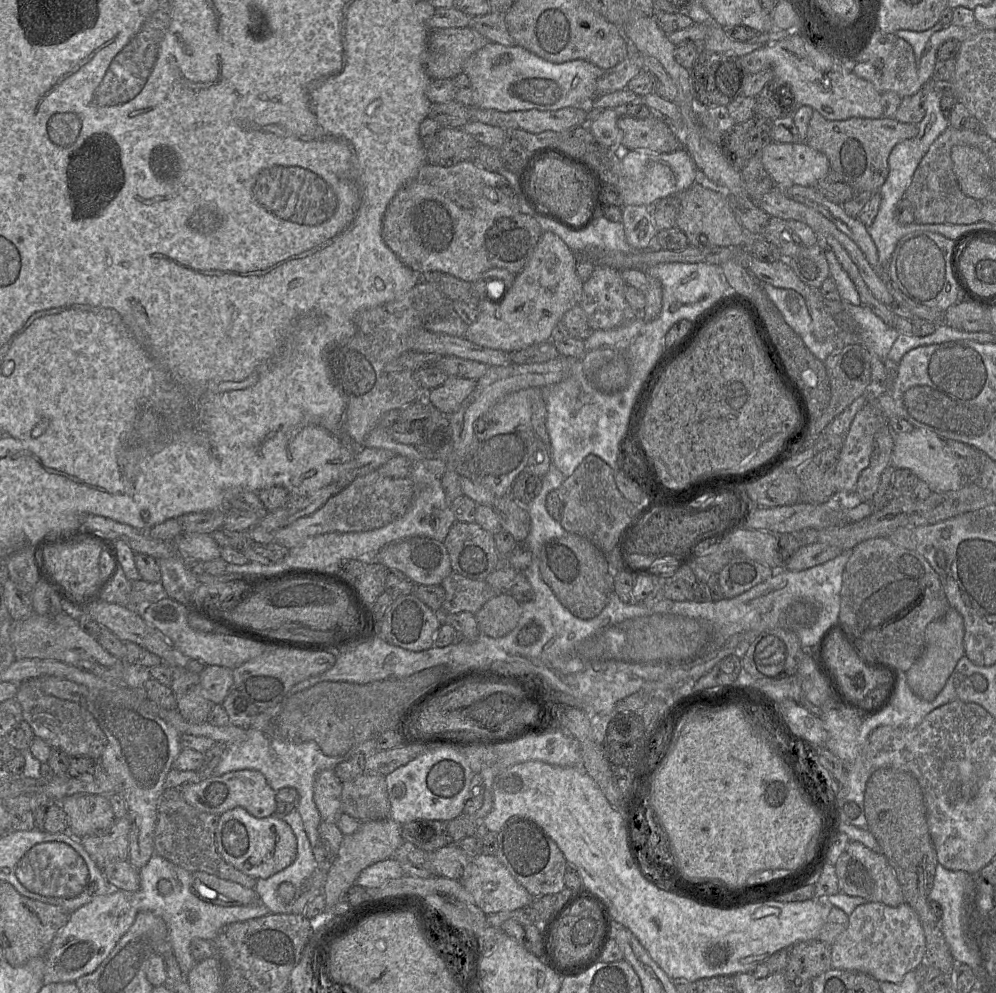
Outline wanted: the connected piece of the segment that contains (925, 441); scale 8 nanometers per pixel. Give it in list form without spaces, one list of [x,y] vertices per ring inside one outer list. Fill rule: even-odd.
[[[914,427],[911,432],[894,435],[891,465],[895,469],[901,468],[912,471],[918,479],[928,485],[931,492],[943,493],[956,490],[965,482],[958,461],[947,449],[944,440],[925,429]]]

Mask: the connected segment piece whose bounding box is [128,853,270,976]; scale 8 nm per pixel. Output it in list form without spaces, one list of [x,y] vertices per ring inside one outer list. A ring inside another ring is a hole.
[[[153,854],[149,862],[139,870],[140,887],[128,894],[132,906],[138,911],[150,911],[161,916],[168,925],[169,938],[179,967],[186,976],[193,968],[195,959],[190,952],[190,944],[196,938],[213,941],[218,933],[227,925],[247,921],[270,914],[269,909],[258,900],[246,906],[222,906],[200,899],[192,892],[192,873],[173,862]],[[161,880],[171,883],[172,891],[162,895],[158,891]]]

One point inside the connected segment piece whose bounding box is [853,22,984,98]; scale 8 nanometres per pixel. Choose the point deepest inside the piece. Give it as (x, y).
(900, 74)

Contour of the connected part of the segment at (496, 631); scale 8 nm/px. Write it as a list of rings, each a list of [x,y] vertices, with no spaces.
[[[509,593],[489,599],[474,618],[480,634],[499,638],[511,632],[521,616],[521,605]]]

